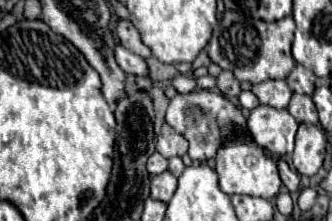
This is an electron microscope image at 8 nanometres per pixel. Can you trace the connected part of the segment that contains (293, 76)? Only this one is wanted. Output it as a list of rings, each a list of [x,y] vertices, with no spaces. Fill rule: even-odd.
[[[297,64],[295,68],[293,68],[293,72],[287,76],[287,84],[289,84],[289,88],[293,90],[293,92],[301,92],[301,94],[313,94],[313,90],[315,90],[315,74],[311,72],[311,70],[307,70],[305,66],[301,66],[301,64]]]

